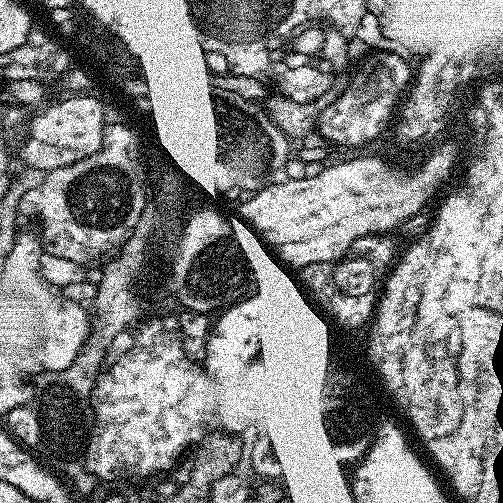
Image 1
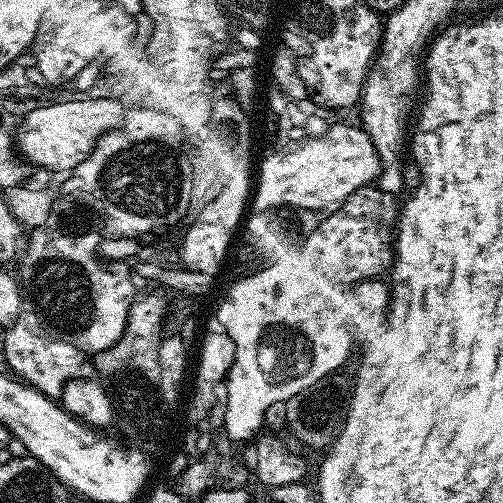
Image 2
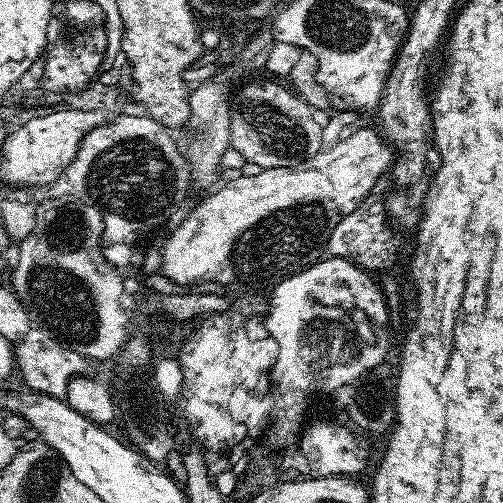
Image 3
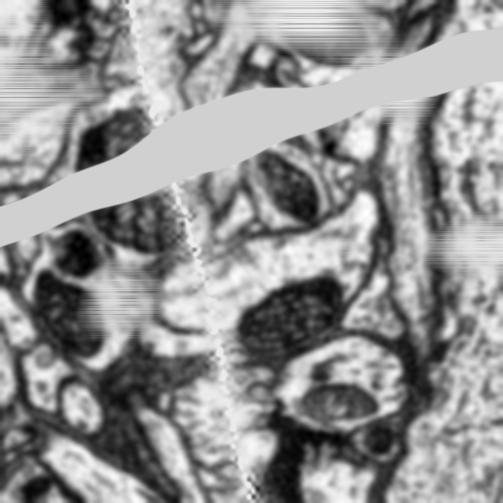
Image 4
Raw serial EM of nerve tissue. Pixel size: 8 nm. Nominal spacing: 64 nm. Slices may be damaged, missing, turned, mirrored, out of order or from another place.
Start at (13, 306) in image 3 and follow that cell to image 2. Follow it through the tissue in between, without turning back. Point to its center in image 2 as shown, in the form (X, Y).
(3, 297)

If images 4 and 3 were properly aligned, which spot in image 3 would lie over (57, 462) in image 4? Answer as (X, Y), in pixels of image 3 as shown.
(68, 442)

